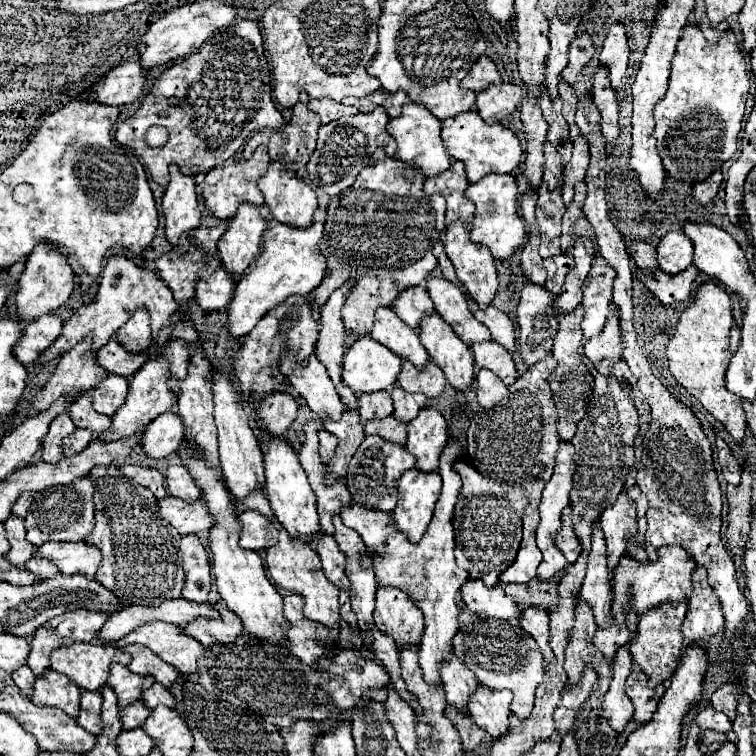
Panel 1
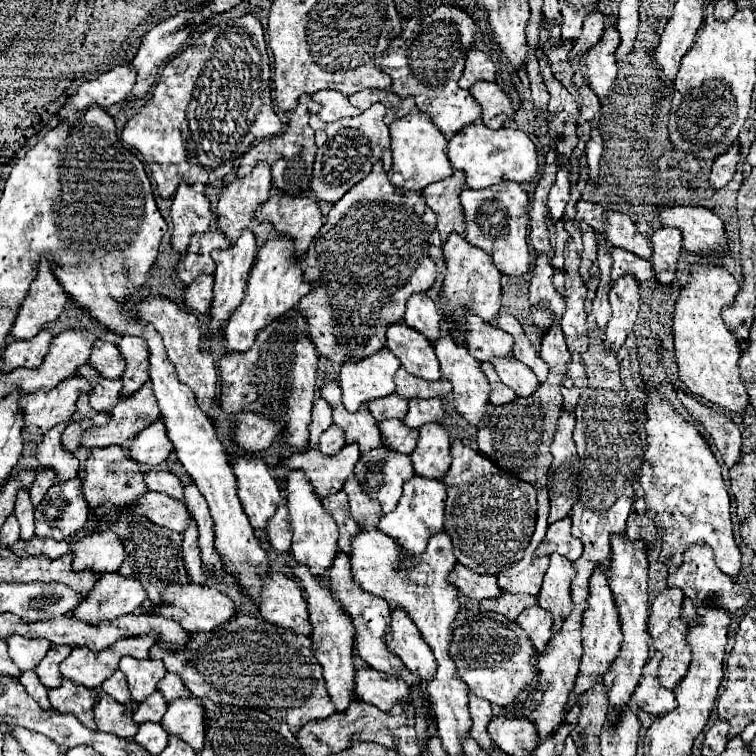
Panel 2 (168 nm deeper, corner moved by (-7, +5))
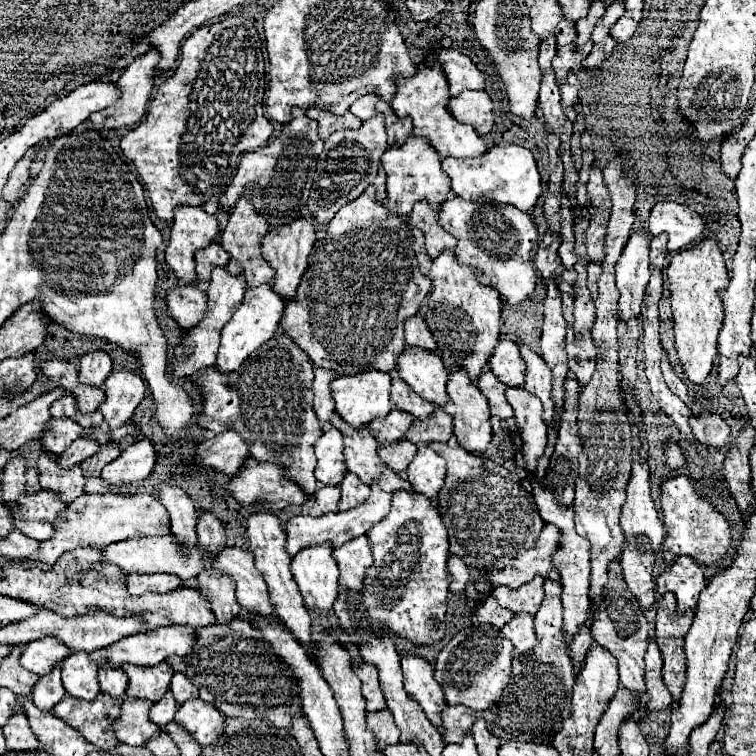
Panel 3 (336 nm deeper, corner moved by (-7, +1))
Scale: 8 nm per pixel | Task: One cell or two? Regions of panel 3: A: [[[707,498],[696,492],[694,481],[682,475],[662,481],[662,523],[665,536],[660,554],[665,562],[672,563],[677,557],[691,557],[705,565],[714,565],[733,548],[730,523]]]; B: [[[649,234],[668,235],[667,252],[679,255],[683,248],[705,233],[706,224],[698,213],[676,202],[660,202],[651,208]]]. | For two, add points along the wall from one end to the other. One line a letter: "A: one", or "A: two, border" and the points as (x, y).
A: one
B: one

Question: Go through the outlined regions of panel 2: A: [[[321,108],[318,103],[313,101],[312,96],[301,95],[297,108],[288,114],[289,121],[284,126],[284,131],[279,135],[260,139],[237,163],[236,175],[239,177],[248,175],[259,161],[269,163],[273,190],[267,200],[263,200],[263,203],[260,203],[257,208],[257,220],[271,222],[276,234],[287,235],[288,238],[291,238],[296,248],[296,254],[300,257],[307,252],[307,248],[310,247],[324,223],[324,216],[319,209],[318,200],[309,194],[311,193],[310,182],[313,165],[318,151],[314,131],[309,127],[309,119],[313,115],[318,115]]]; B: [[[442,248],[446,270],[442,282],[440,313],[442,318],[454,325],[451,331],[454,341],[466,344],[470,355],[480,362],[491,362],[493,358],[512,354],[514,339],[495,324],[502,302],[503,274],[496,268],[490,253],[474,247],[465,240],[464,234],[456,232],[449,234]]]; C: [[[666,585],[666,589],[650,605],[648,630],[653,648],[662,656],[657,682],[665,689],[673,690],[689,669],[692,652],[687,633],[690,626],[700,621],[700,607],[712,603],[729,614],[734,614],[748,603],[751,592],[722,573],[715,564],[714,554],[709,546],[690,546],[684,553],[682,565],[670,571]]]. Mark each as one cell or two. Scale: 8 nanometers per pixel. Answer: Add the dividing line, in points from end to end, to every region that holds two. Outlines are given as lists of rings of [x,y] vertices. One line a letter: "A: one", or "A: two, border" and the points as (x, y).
A: two, border (273, 189), (275, 187), (279, 188), (291, 195), (309, 194)
B: two, border (494, 323), (487, 322), (468, 310), (462, 316), (465, 328), (461, 334), (464, 343)
C: two, border (667, 586), (676, 586), (682, 592), (683, 598), (680, 615), (690, 625)

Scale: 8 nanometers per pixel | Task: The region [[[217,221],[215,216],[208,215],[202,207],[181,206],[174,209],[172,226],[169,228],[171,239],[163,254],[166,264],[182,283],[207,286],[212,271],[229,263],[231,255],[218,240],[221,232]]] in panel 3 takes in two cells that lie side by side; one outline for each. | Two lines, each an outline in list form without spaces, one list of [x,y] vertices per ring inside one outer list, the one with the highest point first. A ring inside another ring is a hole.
[[[181,206],[174,209],[172,226],[169,228],[171,239],[169,239],[167,249],[163,254],[166,264],[182,283],[198,284],[195,253],[206,249],[207,246],[219,239],[221,232],[217,221],[215,216],[208,215],[202,207]]]
[[[219,240],[206,249],[201,249],[195,253],[196,274],[198,276],[198,285],[207,286],[210,283],[212,277],[212,271],[217,267],[225,267],[231,255],[225,251],[220,245]]]

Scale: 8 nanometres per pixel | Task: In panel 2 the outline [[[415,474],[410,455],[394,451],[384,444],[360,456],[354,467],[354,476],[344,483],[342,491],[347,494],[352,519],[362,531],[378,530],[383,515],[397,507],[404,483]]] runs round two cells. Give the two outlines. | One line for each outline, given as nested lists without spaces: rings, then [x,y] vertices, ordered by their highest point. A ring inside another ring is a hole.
[[[384,444],[364,452],[354,467],[354,477],[357,478],[359,486],[363,488],[365,494],[381,503],[384,514],[395,510],[401,494],[403,494],[404,483],[415,474],[416,471],[413,468],[410,455],[394,451]]]
[[[354,476],[344,483],[342,491],[347,494],[351,517],[359,528],[362,531],[378,530],[384,515],[381,503],[365,494]]]

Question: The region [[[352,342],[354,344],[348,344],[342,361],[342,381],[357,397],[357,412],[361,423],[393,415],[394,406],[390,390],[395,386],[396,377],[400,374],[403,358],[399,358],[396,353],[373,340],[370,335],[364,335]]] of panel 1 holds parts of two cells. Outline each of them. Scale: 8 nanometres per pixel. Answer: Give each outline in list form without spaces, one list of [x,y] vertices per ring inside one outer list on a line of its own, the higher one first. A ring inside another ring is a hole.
[[[364,335],[360,339],[352,340],[354,344],[348,344],[348,349],[342,361],[342,381],[353,394],[358,397],[361,394],[391,390],[396,383],[396,377],[400,374],[403,358],[385,348],[380,342],[373,340],[370,335]]]
[[[390,390],[361,394],[357,397],[357,412],[361,423],[393,415],[394,406]]]

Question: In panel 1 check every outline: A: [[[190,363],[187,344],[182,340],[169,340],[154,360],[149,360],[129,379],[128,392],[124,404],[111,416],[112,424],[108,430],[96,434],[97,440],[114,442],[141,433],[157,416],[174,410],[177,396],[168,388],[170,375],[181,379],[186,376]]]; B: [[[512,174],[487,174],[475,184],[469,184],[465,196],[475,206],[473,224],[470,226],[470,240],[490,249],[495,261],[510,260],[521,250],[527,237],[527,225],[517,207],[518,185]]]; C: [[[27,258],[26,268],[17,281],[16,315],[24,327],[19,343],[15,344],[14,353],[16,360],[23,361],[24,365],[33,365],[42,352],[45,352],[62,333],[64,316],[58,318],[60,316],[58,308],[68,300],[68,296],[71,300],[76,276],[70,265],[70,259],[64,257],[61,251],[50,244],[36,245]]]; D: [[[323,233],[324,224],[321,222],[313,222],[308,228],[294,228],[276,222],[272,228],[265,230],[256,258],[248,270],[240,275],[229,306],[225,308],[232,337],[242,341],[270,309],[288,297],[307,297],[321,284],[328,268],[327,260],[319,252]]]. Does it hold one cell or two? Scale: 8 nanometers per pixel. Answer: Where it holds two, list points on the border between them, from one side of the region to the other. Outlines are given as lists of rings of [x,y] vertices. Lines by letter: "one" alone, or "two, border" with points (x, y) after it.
A: one
B: one
C: two, border (57, 313), (44, 313), (24, 324)
D: one

